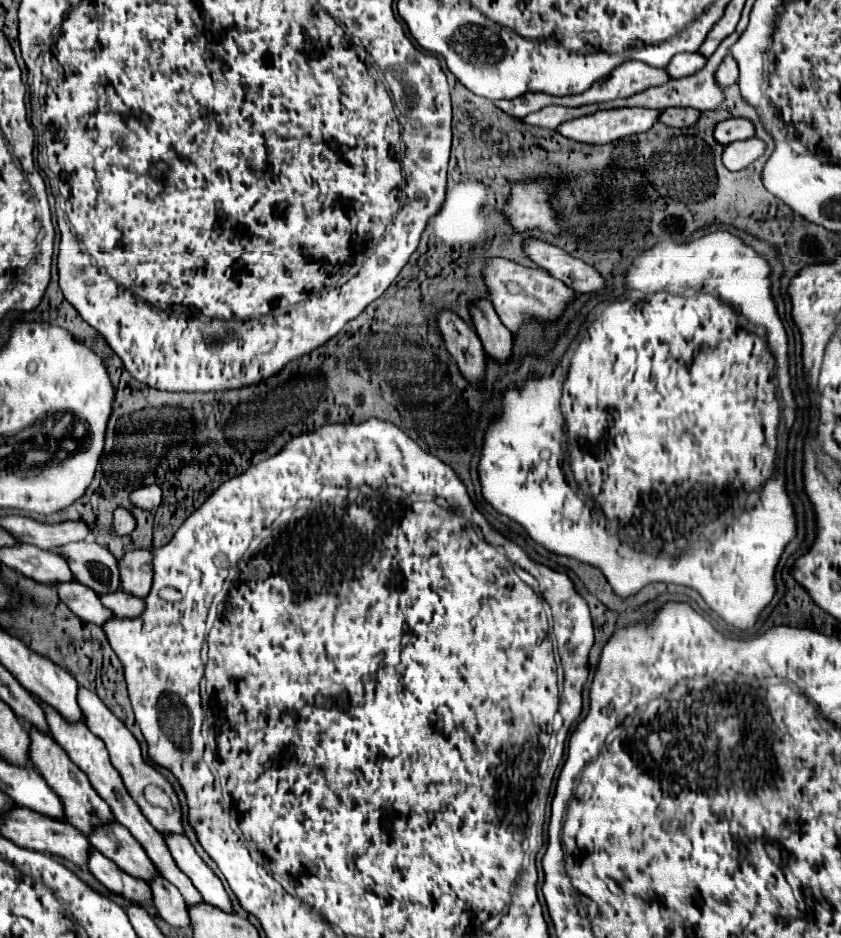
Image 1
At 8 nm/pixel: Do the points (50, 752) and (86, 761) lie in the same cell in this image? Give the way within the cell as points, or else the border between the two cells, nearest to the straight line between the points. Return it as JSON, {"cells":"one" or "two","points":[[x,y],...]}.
{"cells":"two","points":[[49,733],[58,743],[58,746],[61,746],[64,752],[68,754],[70,760],[86,774],[90,784],[95,788],[96,794],[102,798]]}

